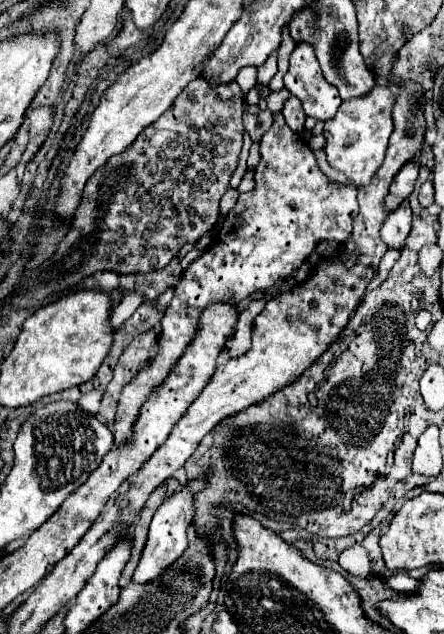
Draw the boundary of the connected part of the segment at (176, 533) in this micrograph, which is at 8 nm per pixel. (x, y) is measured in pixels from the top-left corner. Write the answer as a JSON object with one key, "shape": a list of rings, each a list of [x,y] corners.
{"shape":[[[195,480],[189,486],[181,488],[179,492],[175,492],[167,502],[163,502],[159,506],[159,510],[153,516],[153,522],[149,526],[149,536],[147,536],[147,544],[143,548],[141,560],[137,564],[137,570],[133,574],[133,582],[135,584],[151,584],[153,580],[157,580],[159,576],[163,576],[163,572],[175,564],[183,550],[187,548],[187,528],[191,524],[193,518],[193,494],[197,494],[197,490],[201,490],[205,486],[203,480]]]}

